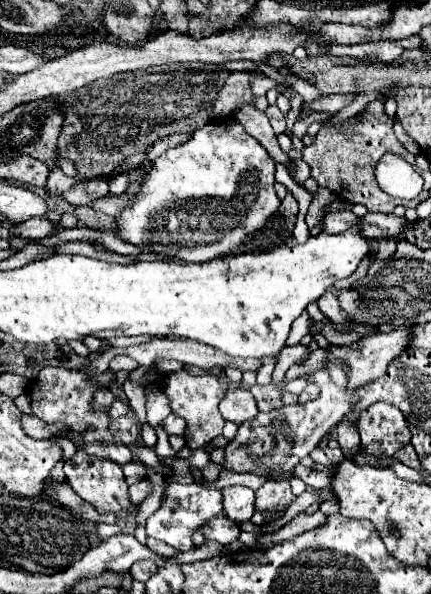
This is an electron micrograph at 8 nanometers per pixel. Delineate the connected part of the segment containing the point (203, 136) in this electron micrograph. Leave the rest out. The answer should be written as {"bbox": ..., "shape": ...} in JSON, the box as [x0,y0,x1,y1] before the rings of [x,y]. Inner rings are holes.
{"bbox":[117,118,279,262],"shape":[[[233,118],[211,120],[195,130],[193,138],[177,148],[167,150],[155,160],[141,192],[133,198],[131,206],[117,214],[117,228],[121,240],[155,254],[165,254],[173,260],[201,262],[217,256],[227,256],[243,244],[255,230],[263,228],[267,218],[279,208],[275,194],[275,162],[267,150],[249,136]]]}

